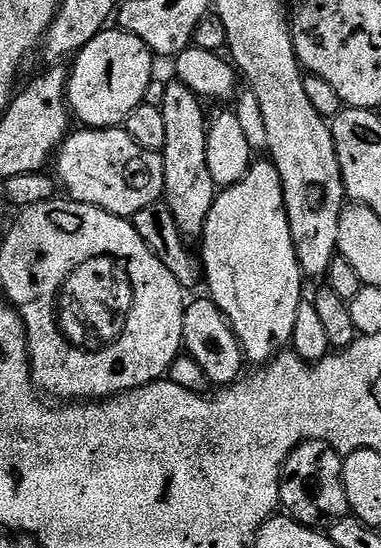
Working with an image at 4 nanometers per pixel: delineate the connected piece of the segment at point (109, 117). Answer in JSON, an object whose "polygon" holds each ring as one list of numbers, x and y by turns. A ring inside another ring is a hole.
{"polygon":[[104,28,95,38,85,44,83,50,74,55,75,67,70,67,67,79,67,104,71,108,72,115,79,118,84,127,97,130,119,128,124,125,133,112,147,97,147,89,152,82,155,73,156,59,149,47,137,36,128,34,120,28]]}

